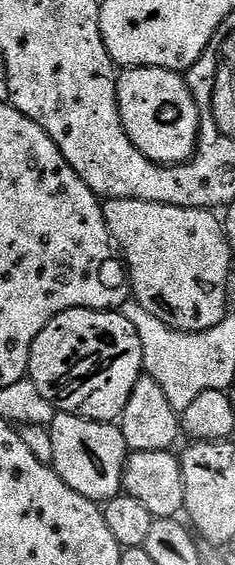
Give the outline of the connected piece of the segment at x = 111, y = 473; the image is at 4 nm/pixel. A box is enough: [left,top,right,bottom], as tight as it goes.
[49,413,129,505]

